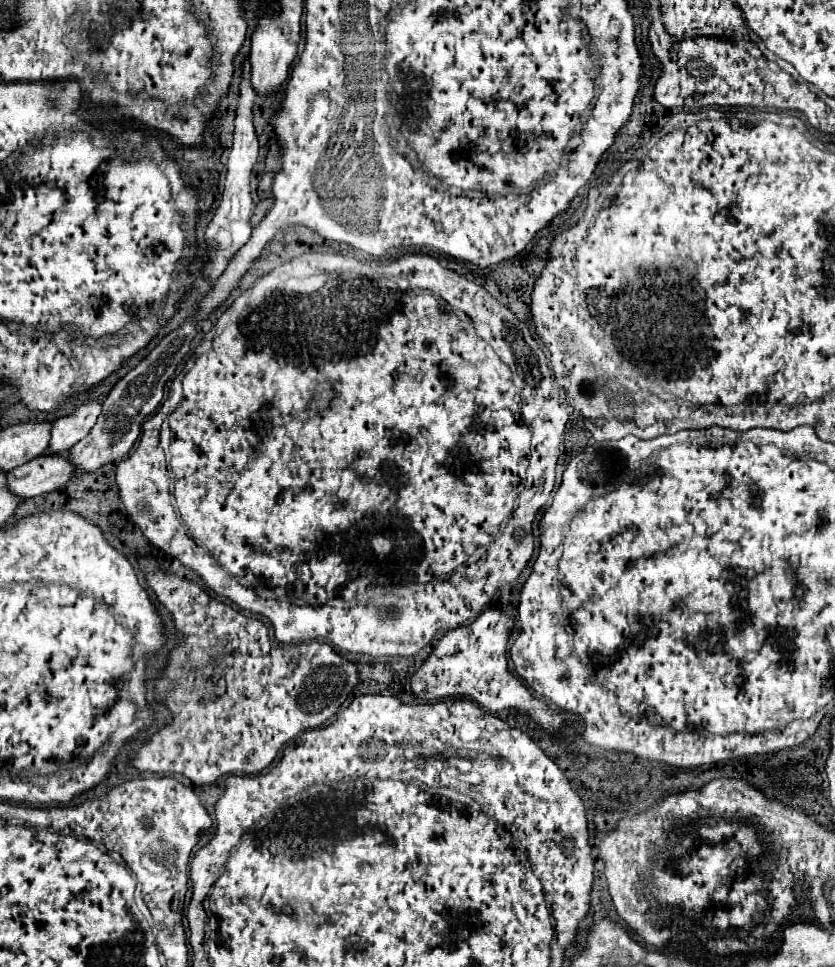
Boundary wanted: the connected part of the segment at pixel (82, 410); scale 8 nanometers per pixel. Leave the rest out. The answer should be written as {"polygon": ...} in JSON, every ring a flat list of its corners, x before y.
{"polygon":[[103,403,81,405,73,415,57,419,51,429,51,441,49,441,45,455,63,455,77,441,87,437,87,433,91,431,91,427,95,425,95,421,99,417,101,405]]}

